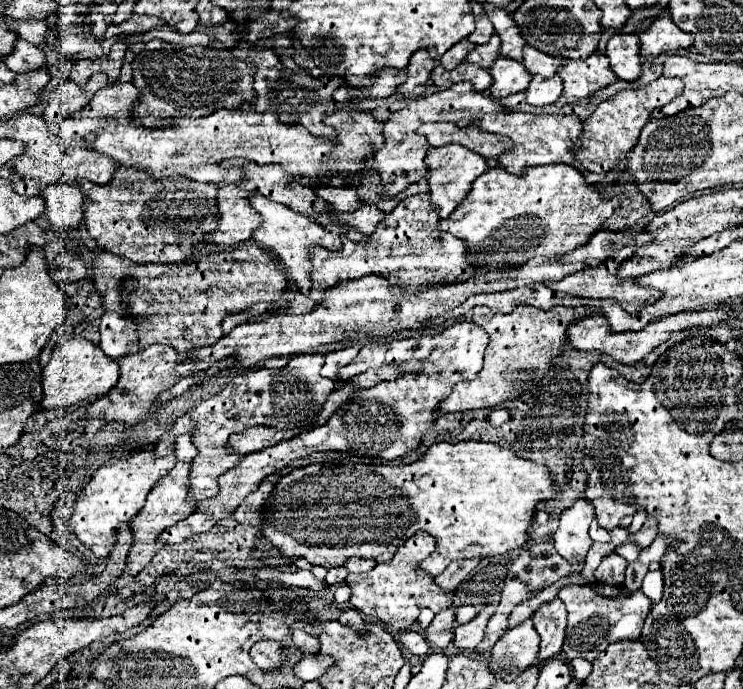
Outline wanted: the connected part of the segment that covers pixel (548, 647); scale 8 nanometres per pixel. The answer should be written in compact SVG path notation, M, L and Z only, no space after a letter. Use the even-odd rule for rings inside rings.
M560 599L542 605L532 617L534 629L540 635L540 653L538 653L538 667L542 667L548 659L556 657L562 651L564 643L564 629L566 629L566 607Z

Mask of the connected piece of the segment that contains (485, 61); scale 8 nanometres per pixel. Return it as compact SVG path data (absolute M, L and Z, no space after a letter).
M494 35L494 37L490 39L490 43L478 45L478 47L466 57L466 61L468 61L468 63L474 63L474 65L480 65L480 67L484 67L484 69L490 69L490 65L496 61L498 55L500 55L500 37Z

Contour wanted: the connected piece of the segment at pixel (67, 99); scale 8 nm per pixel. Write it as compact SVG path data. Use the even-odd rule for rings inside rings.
M96 73L84 87L78 87L72 81L58 85L58 89L52 93L44 109L44 119L58 123L66 117L72 117L82 107L86 107L86 103L90 103L90 97L94 97L94 93L104 85L106 85L104 73Z

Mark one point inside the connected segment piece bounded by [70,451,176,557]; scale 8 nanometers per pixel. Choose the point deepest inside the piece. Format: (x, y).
(116, 493)

